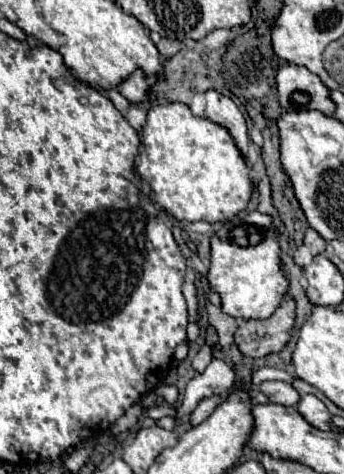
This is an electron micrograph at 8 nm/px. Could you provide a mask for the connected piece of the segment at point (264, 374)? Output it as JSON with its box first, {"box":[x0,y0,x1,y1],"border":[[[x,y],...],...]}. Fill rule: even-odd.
{"box":[252,367,290,385],"border":[[[272,367],[260,368],[252,375],[252,383],[260,385],[267,380],[280,379],[280,381],[290,381],[290,375],[286,371],[278,371]]]}

